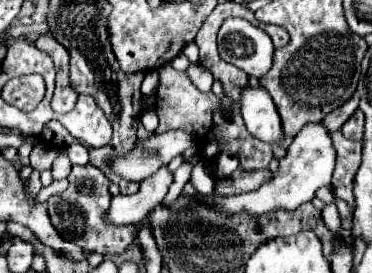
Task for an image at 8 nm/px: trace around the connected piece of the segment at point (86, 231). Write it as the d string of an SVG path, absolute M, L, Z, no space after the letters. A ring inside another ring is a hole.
M87 164L87 166L73 166L69 174L69 186L65 192L55 194L47 200L49 204L49 218L55 230L61 234L63 240L75 242L85 252L97 252L97 254L123 254L127 246L133 242L133 228L117 228L103 222L103 214L107 212L111 204L111 192L109 192L109 180L107 176Z

